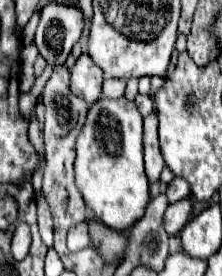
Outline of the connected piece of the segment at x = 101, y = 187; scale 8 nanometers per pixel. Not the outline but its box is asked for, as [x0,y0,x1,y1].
[75,99,149,231]

